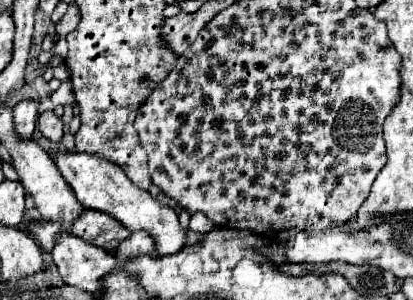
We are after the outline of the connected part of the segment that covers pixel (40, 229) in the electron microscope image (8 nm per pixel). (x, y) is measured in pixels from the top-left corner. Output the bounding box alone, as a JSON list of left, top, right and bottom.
[18,215,62,253]

